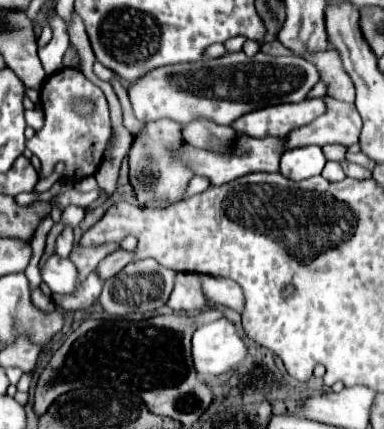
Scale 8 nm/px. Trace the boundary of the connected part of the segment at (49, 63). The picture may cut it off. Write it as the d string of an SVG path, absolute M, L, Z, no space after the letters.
M59 16L51 20L51 28L53 28L51 42L38 50L38 56L48 76L63 69L63 54L69 48L69 36Z

